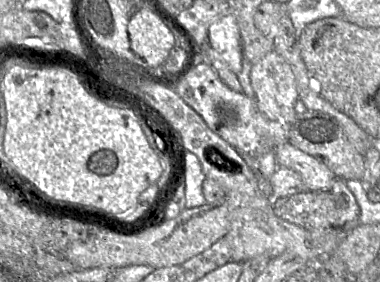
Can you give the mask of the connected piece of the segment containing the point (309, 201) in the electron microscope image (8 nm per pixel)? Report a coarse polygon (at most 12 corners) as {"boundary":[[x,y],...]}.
{"boundary":[[345,180],[273,199],[310,233],[348,234],[360,208]]}

